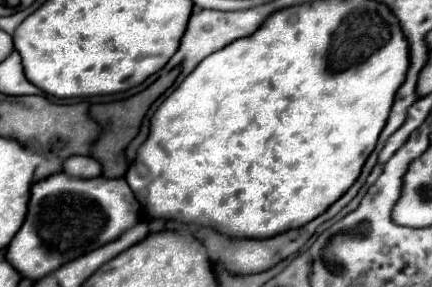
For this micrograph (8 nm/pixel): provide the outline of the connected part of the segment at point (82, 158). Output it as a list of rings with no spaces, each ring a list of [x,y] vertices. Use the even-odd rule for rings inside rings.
[[[75,155],[75,157],[69,157],[63,165],[63,171],[73,175],[73,177],[97,177],[101,175],[101,163],[97,159],[93,159],[91,155]]]

